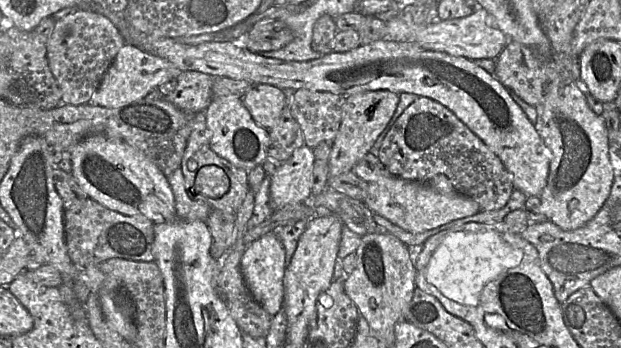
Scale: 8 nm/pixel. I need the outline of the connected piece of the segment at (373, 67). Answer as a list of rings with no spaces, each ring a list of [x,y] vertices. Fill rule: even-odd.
[[[174,38],[153,40],[153,54],[181,71],[246,80],[252,85],[270,84],[293,90],[304,88],[342,96],[388,90],[428,97],[451,110],[500,158],[512,176],[514,189],[521,190],[526,196],[540,197],[547,184],[550,160],[538,131],[512,99],[510,91],[494,75],[465,57],[427,50],[416,43],[390,40],[361,45],[348,52],[332,52],[312,61],[265,58],[229,41],[187,45],[176,42]]]

